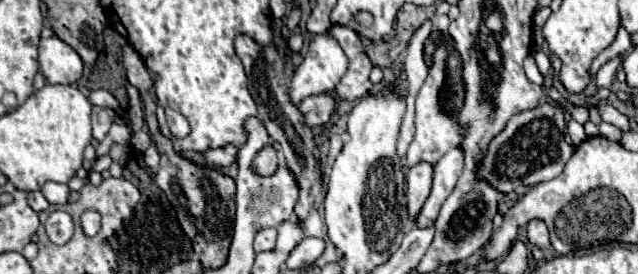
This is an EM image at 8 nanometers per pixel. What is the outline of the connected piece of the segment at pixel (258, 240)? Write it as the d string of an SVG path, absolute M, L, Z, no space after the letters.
M261 229L261 231L255 235L255 251L257 251L257 253L267 251L267 247L275 243L275 237L277 237L277 231L275 231L275 229Z

